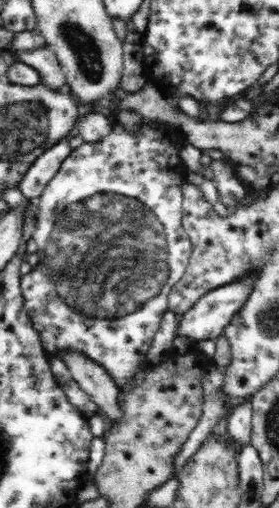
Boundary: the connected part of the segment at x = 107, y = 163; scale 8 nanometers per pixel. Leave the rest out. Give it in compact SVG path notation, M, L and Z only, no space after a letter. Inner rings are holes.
M143 118L142 128L133 136L133 134L130 134L119 124L118 120L113 121L112 125L113 129L111 129L111 133L107 135L107 137L103 137L101 141L97 141L97 143L85 143L83 142L79 147L75 148L74 150L69 153L69 157L61 163L61 167L59 167L59 171L53 175L53 179L47 183L47 187L45 187L45 190L43 191L43 194L39 199L35 200L35 203L39 209L38 214L36 215L36 227L35 232L33 233L32 238L37 243L37 254L39 256L39 263L37 263L36 266L33 266L33 270L29 271L28 274L21 275L21 291L23 294L23 303L25 306L25 310L27 310L27 316L31 318L31 322L33 323L33 328L39 333L40 340L43 346L43 349L46 351L49 358L51 357L57 357L59 358L60 355L63 352L66 352L67 350L77 350L78 352L83 352L85 356L89 357L90 360L93 360L93 362L101 365L101 367L105 368L107 372L109 372L109 375L111 375L111 378L115 380L116 384L124 385L125 383L133 382L135 377L139 377L137 373L139 373L138 369L143 366L143 363L146 361L146 355L147 351L149 351L149 347L151 347L151 341L153 341L155 334L160 329L161 319L163 317L163 314L169 310L168 309L168 295L169 292L173 289L173 286L176 285L176 283L183 277L183 274L186 272L189 259L192 253L193 244L191 244L191 240L188 237L188 234L185 232L185 229L182 225L182 218L183 218L183 209L182 209L182 200L183 200L183 193L181 190L181 186L186 181L186 175L188 169L185 167L185 164L183 164L179 152L183 145L189 144L186 143L186 139L182 136L182 133L178 131L176 127L171 127L170 125L167 125L166 123L161 123L160 121L153 121L153 120L147 120Z

